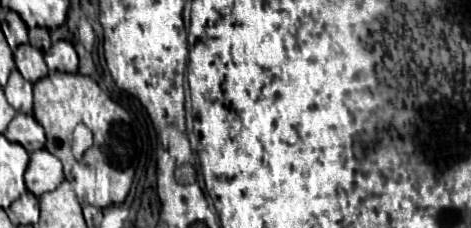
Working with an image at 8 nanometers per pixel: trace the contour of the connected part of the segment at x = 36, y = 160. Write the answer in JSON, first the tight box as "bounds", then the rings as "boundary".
{"bounds":[25,150,63,198],"boundary":[[[37,150],[31,154],[25,172],[25,184],[37,198],[45,192],[55,190],[63,180],[63,166],[53,154],[49,154],[47,150]]]}

